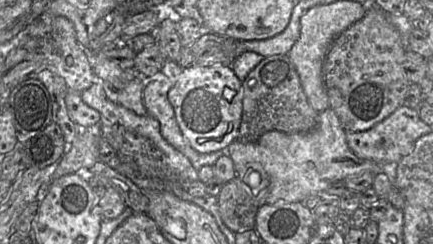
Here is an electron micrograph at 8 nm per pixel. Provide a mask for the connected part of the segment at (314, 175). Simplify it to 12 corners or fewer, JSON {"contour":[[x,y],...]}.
{"contour":[[336,113],[306,133],[233,141],[236,176],[261,165],[265,204],[302,202],[370,171],[395,183],[397,164],[357,157]]}

